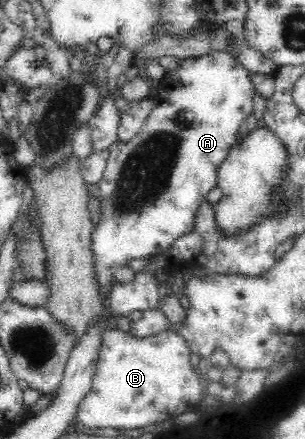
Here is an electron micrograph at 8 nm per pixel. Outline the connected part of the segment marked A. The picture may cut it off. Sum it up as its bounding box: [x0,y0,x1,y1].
[91,51,253,302]

